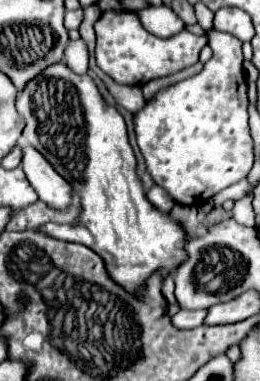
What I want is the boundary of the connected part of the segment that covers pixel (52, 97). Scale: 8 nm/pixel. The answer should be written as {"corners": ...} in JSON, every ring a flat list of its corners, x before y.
{"corners":[[59,62,59,64,55,64,55,66,49,66,49,68,45,68,35,80,31,80,31,82,25,86,25,90,17,96,17,110,19,110,19,114,21,114,21,116,25,118,25,122,27,122,27,126,25,126,25,130,23,130,23,138,25,138,33,148,37,148,37,150,53,164,53,168,55,168,61,176,65,176,65,178,73,184,73,190,81,194,81,204,83,204,83,212,81,212,81,216,79,216,73,224,55,224,55,222,47,222,47,224,43,224,41,228,37,228,39,232,45,232,47,236,51,236,51,238,55,238,55,240,79,242,79,244,89,246,91,250,95,250,95,252,105,260,111,278,113,278,115,282,119,282,125,290,131,290,131,292,137,290,137,286,141,288,143,282,145,282,145,278,147,278,151,272,155,272,155,270,159,270,159,268,165,270,165,272,173,272,173,270,187,258,187,256,185,256,185,250,183,250,183,248,185,248,185,232,183,232,181,224,177,224,175,220,171,220,169,214,163,214,163,212,155,210,155,208,151,206,151,202,145,198,143,186,141,186,141,182,139,182,139,178,137,178,137,174,135,174,135,164,137,164,137,162,135,162,133,150,131,150,129,140,127,140,127,124,125,124,123,116,121,116,113,106,105,104,105,100,101,98,101,94,99,94,99,90,97,90,95,82,91,80,91,76,87,76,87,74,79,76,79,74,71,72,63,62]]}

